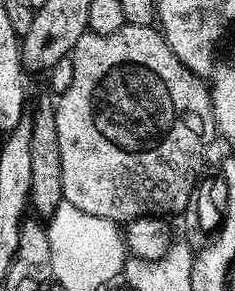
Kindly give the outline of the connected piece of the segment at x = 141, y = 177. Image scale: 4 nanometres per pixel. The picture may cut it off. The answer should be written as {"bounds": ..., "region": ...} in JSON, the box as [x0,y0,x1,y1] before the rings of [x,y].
{"bounds":[55,24,217,223],"region":[[[125,24],[107,35],[86,31],[79,43],[75,43],[71,56],[74,63],[71,85],[55,101],[55,127],[59,131],[59,159],[63,163],[64,200],[79,207],[79,211],[87,211],[87,215],[99,215],[118,223],[128,223],[136,217],[166,215],[165,213],[181,215],[187,207],[189,197],[195,193],[195,182],[198,180],[197,164],[217,133],[217,125],[213,121],[213,104],[206,82],[177,58],[175,51],[171,51],[167,39],[161,34],[160,28],[153,25]]]}

